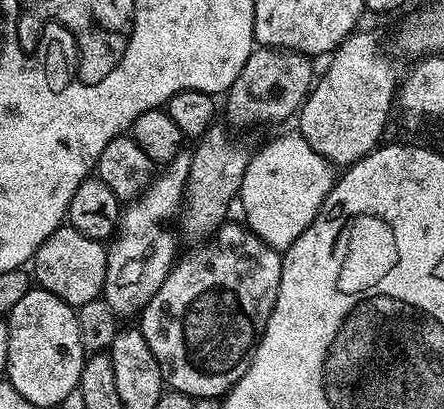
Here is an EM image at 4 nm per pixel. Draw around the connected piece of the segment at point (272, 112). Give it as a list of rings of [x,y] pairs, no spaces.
[[[257,46],[251,52],[247,64],[243,64],[243,72],[231,84],[227,91],[227,99],[237,109],[238,114],[249,122],[281,122],[284,118],[292,119],[300,111],[309,91],[313,89],[315,70],[314,59],[307,54],[300,54],[294,50],[278,50],[276,46]]]

